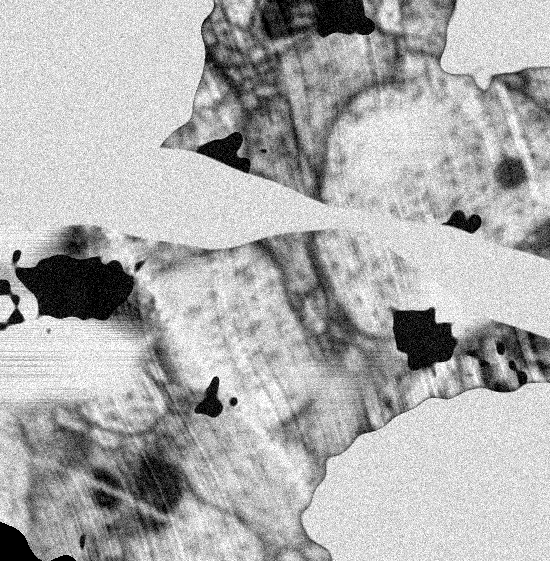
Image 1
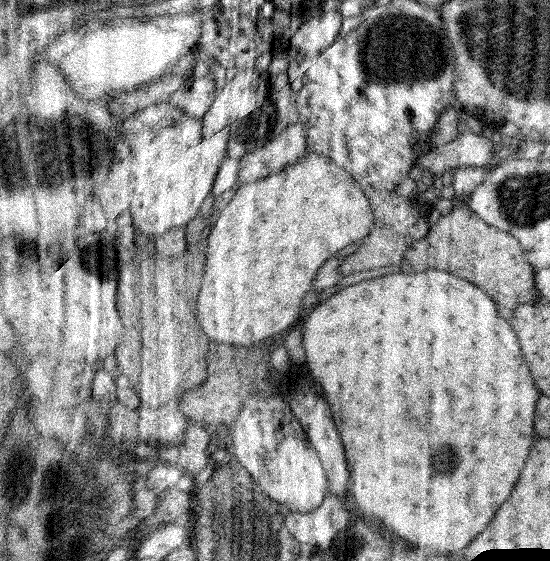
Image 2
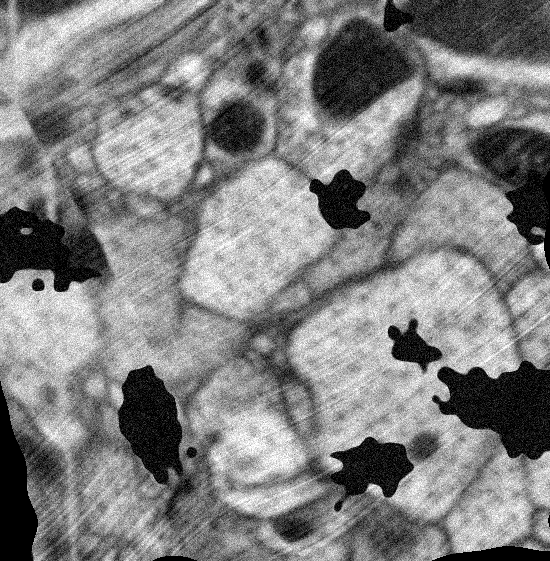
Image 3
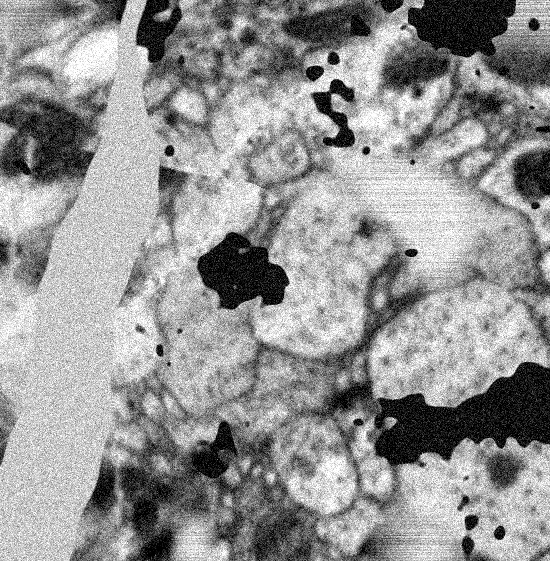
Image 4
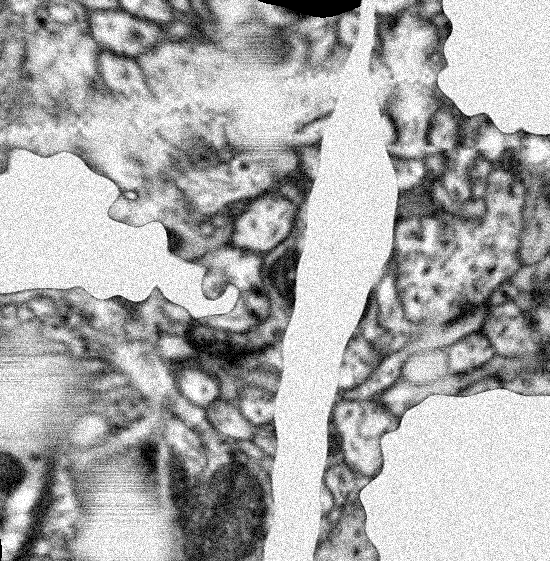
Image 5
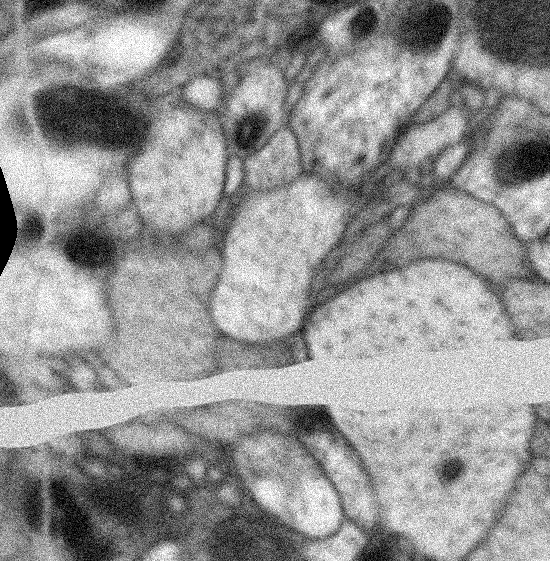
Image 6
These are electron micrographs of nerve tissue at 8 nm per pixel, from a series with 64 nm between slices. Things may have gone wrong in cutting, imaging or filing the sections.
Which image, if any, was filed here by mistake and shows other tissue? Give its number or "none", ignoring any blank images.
5

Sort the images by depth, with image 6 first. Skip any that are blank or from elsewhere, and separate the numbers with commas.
6, 4, 2, 3, 1

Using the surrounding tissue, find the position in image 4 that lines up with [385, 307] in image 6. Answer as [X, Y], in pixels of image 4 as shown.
[445, 328]

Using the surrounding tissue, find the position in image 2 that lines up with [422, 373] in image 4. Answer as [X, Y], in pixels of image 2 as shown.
[371, 347]

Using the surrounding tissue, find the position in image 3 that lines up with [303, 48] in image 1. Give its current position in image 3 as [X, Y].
[472, 180]

